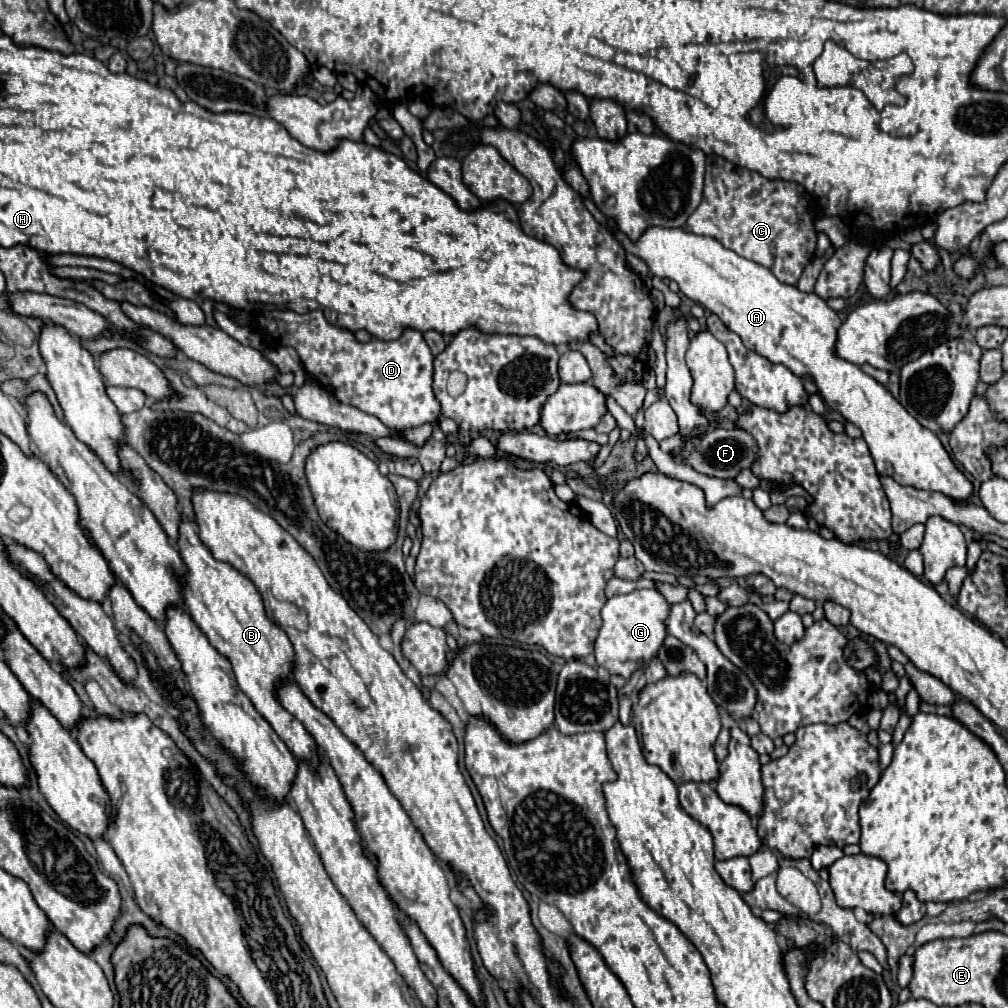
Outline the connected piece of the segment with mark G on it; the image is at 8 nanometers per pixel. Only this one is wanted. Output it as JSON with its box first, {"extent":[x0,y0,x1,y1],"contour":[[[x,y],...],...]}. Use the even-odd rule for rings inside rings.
{"extent":[595,590,669,678],"contour":[[[633,590],[629,594],[609,598],[601,610],[603,626],[595,640],[597,664],[611,674],[621,674],[623,678],[629,678],[633,670],[645,666],[661,648],[663,638],[667,636],[667,612],[669,604],[657,590]]]}

